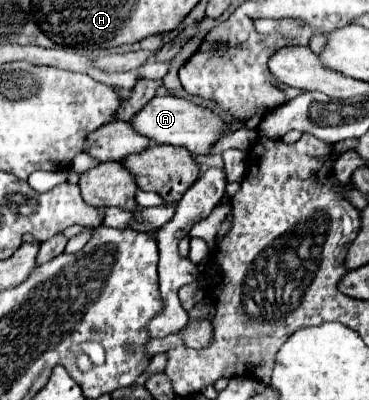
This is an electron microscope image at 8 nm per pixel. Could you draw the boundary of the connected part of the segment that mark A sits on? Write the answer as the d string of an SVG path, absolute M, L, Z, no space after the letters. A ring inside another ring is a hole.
M164 95L164 97L152 97L132 119L130 125L134 131L140 135L148 137L154 143L168 143L168 145L178 145L188 149L192 155L206 155L210 145L218 141L220 133L224 131L222 119L214 115L210 109L194 105L186 99L174 97L174 95Z

